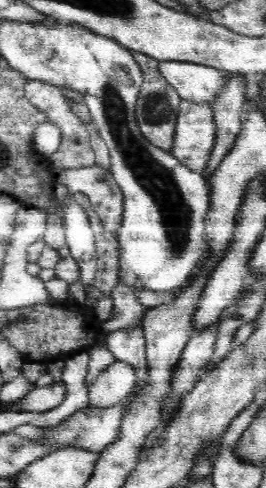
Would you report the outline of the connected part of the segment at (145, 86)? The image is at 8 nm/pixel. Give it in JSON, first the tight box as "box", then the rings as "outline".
{"box":[134,52,183,150],"outline":[[[135,52],[134,55],[143,73],[140,97],[138,98],[135,110],[135,117],[140,132],[144,134],[144,137],[150,143],[156,145],[156,147],[163,150],[170,150],[172,149],[180,102],[183,99],[176,89],[168,83],[168,80],[158,71],[160,61],[141,52]]]}

